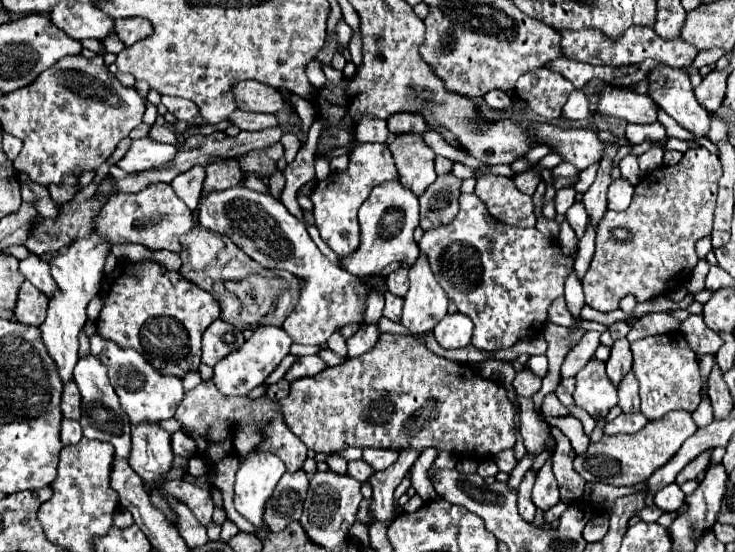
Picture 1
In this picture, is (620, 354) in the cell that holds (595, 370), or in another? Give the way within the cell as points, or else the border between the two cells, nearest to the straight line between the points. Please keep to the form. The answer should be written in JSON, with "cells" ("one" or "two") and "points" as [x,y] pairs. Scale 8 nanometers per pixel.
{"cells":"two","points":[[606,364],[606,372],[609,376],[609,379],[614,384],[618,384]]}

